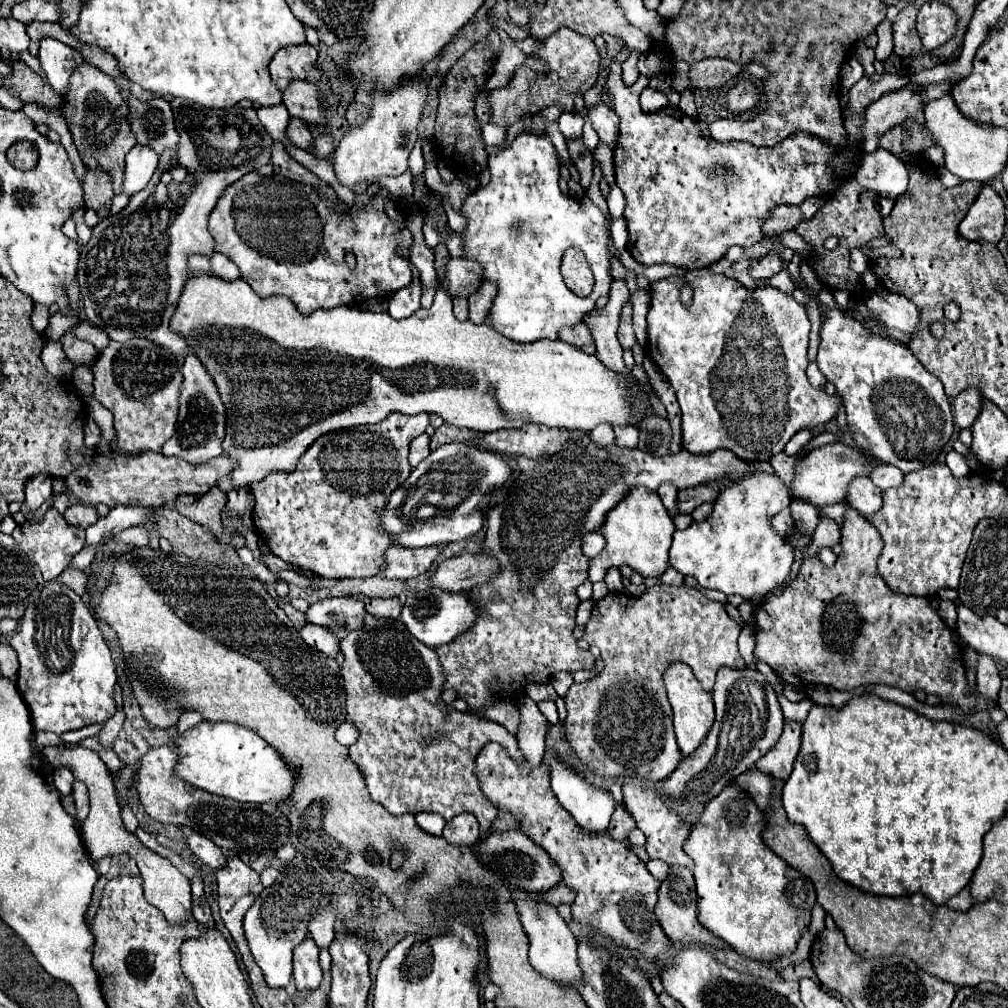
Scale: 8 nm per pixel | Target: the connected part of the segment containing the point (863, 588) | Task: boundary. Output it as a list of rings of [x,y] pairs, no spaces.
[[[848,507],[842,525],[842,553],[834,567],[824,567],[818,557],[808,557],[798,571],[798,577],[786,585],[782,595],[768,595],[754,613],[756,649],[754,655],[768,663],[784,683],[826,685],[838,691],[854,689],[860,685],[892,685],[902,691],[914,693],[916,689],[928,695],[938,695],[942,703],[956,703],[964,713],[974,713],[994,705],[974,695],[966,697],[966,671],[962,663],[962,649],[954,643],[954,633],[948,631],[940,615],[928,605],[924,597],[904,597],[888,589],[886,581],[876,569],[882,549],[882,537],[876,527],[862,515]]]

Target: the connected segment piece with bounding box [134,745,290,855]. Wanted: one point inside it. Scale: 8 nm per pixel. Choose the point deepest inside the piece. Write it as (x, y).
(262, 829)

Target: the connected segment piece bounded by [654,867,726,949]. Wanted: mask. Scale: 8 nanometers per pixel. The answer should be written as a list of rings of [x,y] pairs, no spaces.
[[[670,867],[668,877],[660,883],[658,889],[658,903],[654,915],[668,935],[668,939],[676,945],[712,945],[716,949],[724,949],[724,941],[714,937],[708,929],[704,929],[696,919],[696,889],[694,889],[694,875],[688,867]]]

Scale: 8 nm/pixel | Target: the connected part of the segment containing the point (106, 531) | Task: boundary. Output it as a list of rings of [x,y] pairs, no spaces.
[[[114,507],[106,517],[100,517],[96,525],[86,529],[86,545],[104,543],[128,527],[144,525],[150,513],[152,509],[146,507]]]

